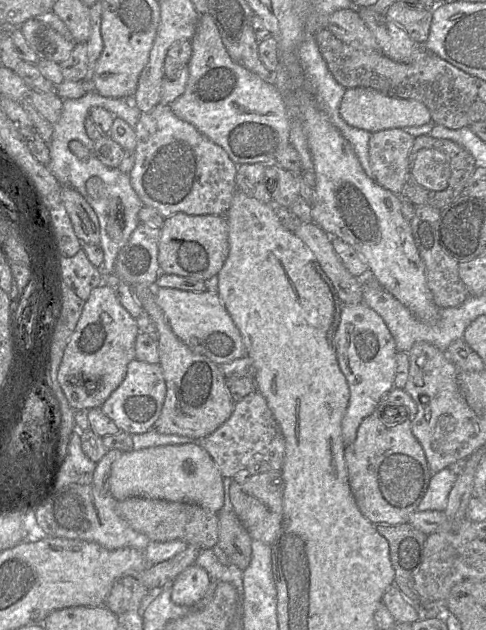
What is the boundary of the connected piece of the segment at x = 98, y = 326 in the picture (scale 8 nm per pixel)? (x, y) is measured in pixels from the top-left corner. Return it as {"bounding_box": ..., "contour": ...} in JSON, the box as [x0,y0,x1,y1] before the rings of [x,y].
{"bounding_box":[57,283,139,410],"contour":[[[102,283],[85,301],[81,316],[64,350],[57,380],[69,405],[74,410],[99,408],[125,378],[128,364],[135,359],[135,340],[139,333],[137,321],[121,305],[112,288]]]}

